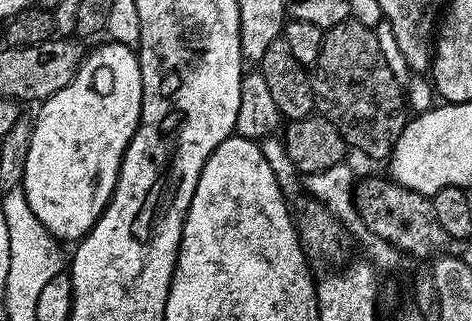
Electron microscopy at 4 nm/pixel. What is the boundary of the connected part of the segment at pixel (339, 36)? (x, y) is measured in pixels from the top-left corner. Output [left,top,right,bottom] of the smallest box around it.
[310,16,410,160]

